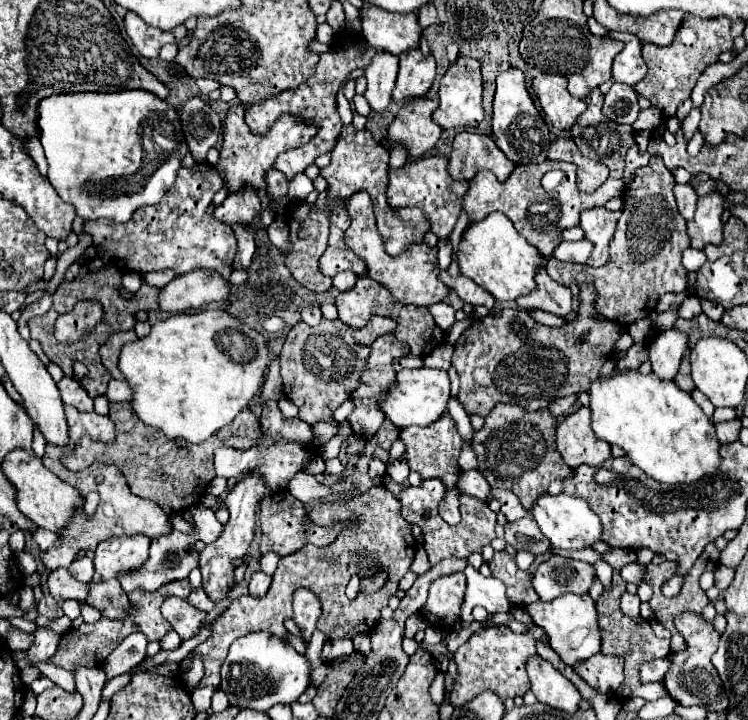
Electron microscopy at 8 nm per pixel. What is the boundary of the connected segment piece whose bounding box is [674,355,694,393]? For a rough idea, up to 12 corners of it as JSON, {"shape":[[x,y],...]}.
{"shape":[[688,355],[682,357],[674,381],[686,393],[692,393]]}

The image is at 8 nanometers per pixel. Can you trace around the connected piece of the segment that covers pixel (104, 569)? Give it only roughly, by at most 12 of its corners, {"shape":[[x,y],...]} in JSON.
{"shape":[[146,535],[100,541],[94,569],[102,579],[148,559]]}

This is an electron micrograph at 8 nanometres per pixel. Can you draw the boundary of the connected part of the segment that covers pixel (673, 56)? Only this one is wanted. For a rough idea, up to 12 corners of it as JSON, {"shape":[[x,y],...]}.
{"shape":[[684,15],[668,47],[642,45],[634,85],[674,115],[702,71],[732,49],[730,19]]}

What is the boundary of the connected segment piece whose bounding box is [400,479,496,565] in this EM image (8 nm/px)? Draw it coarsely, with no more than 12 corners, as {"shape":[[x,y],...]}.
{"shape":[[440,479],[400,493],[402,517],[424,531],[432,565],[466,559],[496,537],[496,513],[460,497],[462,521],[438,515]]}

